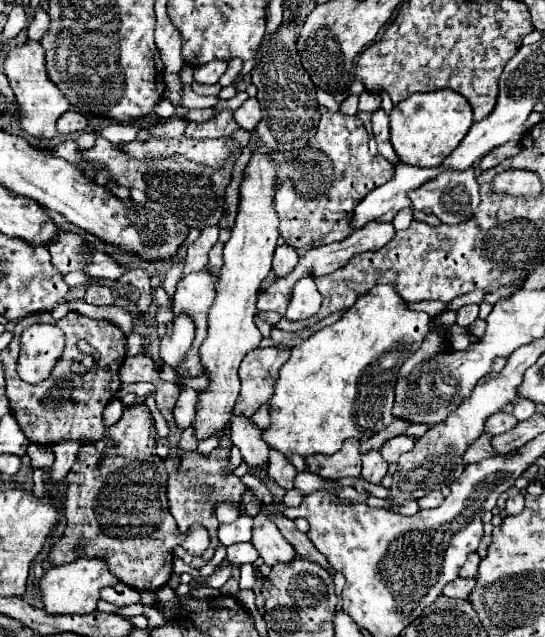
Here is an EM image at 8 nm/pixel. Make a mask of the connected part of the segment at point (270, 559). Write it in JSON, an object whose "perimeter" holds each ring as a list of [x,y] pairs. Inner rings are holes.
{"perimeter":[[[272,502],[272,504],[264,504],[264,506],[266,506],[266,510],[258,512],[258,516],[254,518],[252,544],[268,566],[288,564],[290,560],[294,560],[294,556],[298,556],[298,552],[294,552],[294,546],[290,546],[286,542],[286,538],[278,530],[278,526],[272,522],[273,514],[281,514],[278,504]]]}

